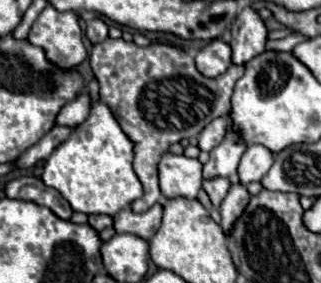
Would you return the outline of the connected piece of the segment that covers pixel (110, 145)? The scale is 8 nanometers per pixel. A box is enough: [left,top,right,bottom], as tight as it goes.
[43,78,143,216]

